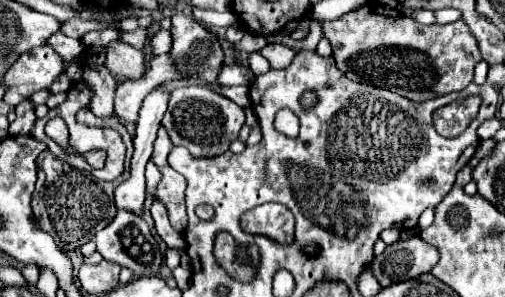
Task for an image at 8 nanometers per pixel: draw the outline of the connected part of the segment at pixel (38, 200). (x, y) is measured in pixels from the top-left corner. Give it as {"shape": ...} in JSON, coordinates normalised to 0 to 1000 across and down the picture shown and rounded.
{"shape":[[[176,364],[160,367],[150,401],[156,414],[174,424],[222,428],[230,434],[246,481],[250,481],[250,576],[238,603],[226,609],[198,609],[186,589],[158,576],[150,562],[131,556],[127,542],[111,535],[103,515],[87,508],[75,529],[75,609],[71,609],[71,643],[63,657],[63,710],[71,731],[71,751],[83,778],[91,778],[95,791],[103,791],[111,805],[111,825],[123,845],[154,845],[170,811],[178,811],[190,778],[206,771],[230,724],[230,684],[226,684],[226,636],[234,630],[234,616],[246,616],[246,603],[253,603],[257,589],[257,535],[261,535],[261,461],[253,448],[253,434],[246,428],[246,414],[222,387],[218,397],[194,397]]]}

